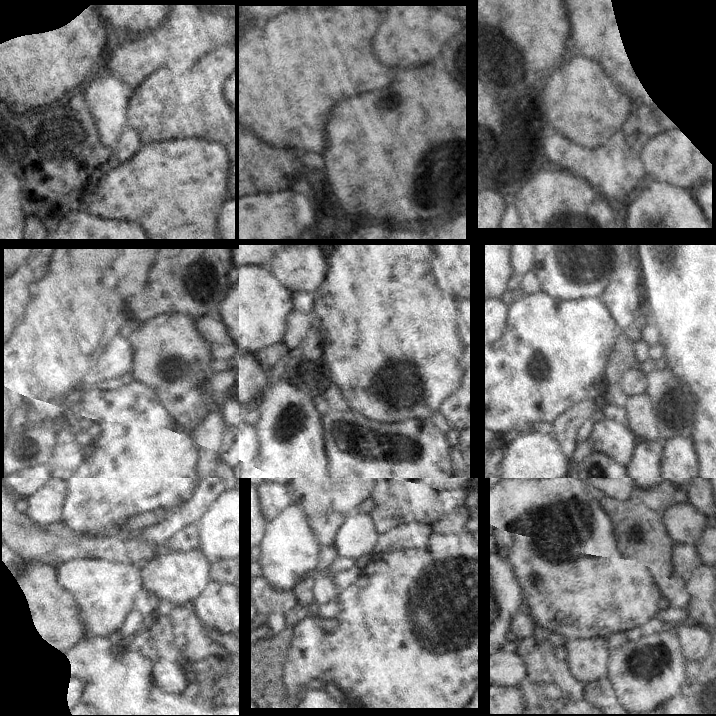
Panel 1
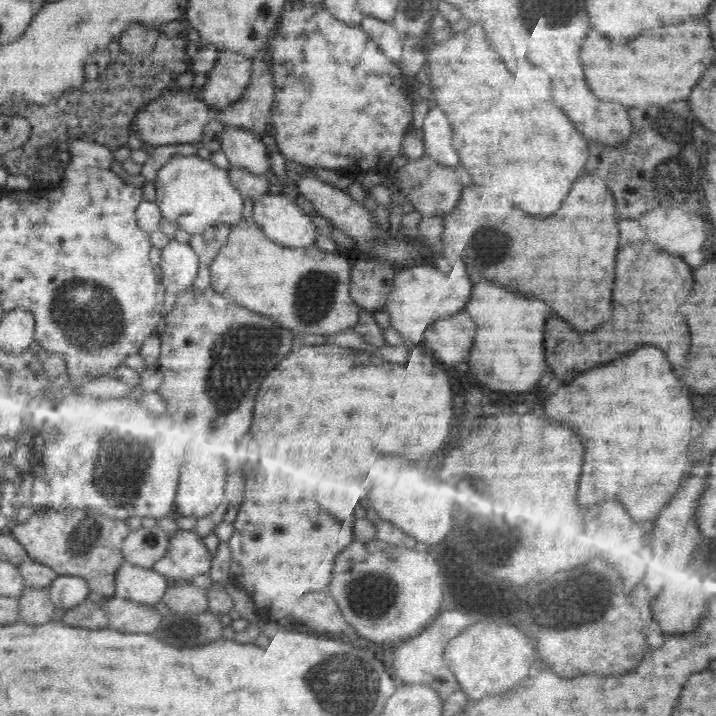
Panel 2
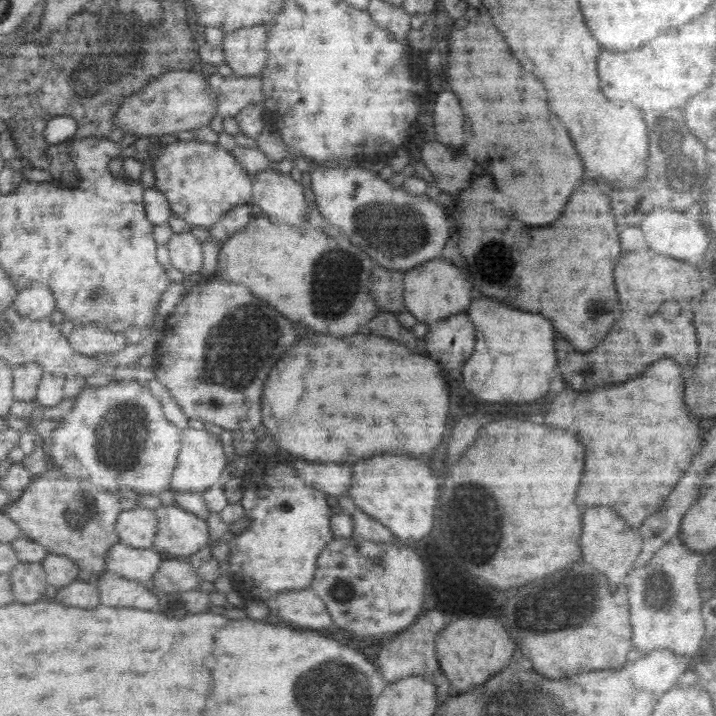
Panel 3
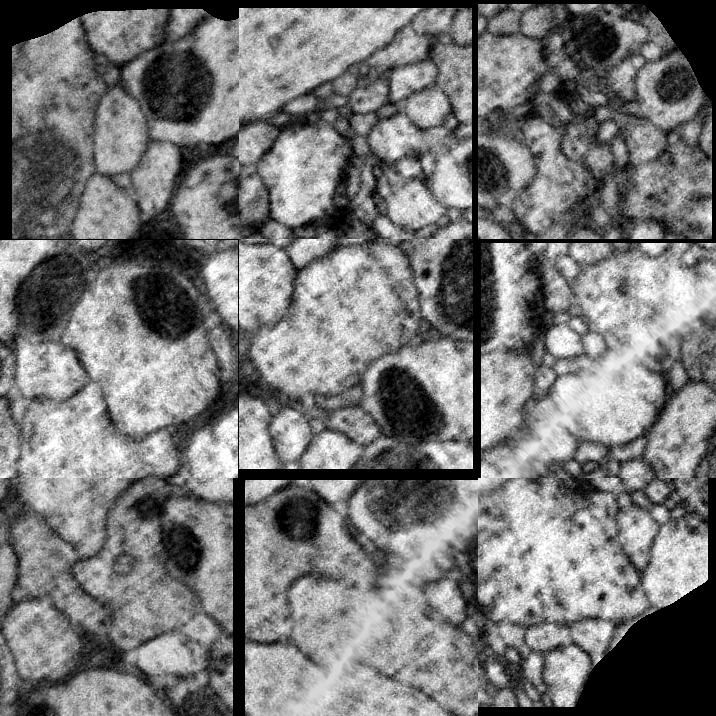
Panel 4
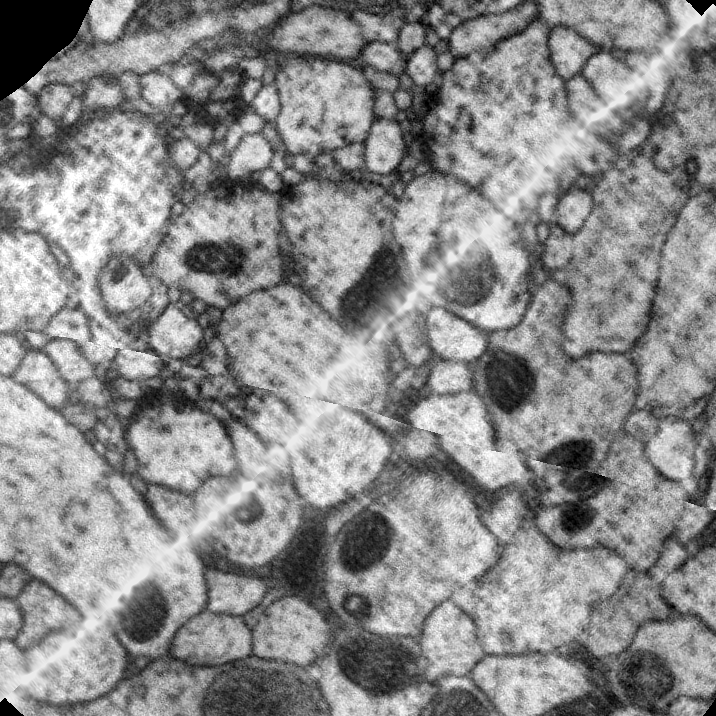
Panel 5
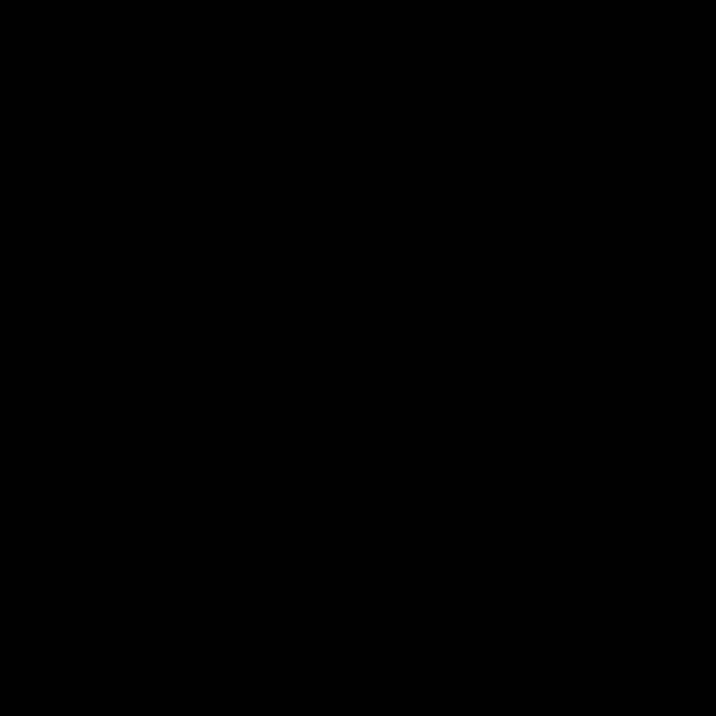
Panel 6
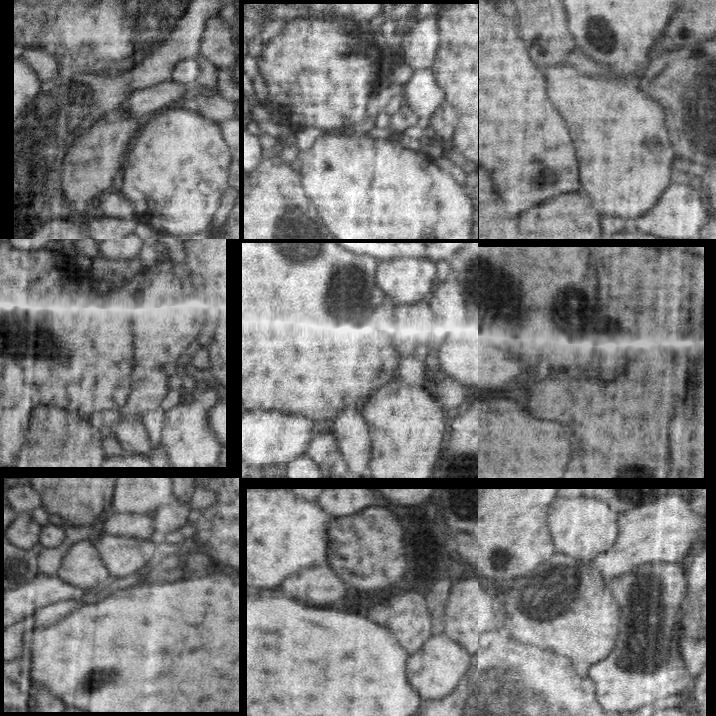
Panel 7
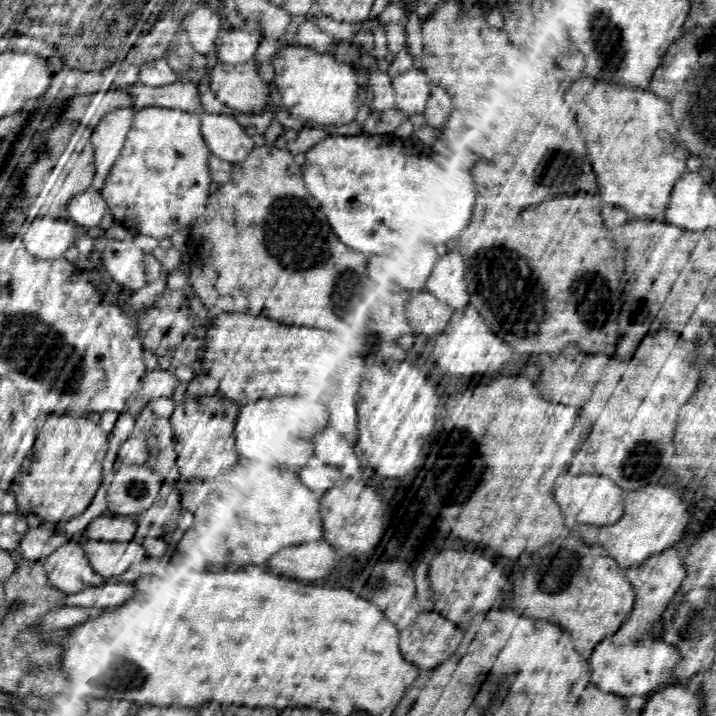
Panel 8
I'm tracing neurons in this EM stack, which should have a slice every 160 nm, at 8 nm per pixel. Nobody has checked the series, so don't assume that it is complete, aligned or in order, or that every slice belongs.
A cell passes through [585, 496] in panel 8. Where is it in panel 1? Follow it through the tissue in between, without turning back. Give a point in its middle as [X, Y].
[411, 32]

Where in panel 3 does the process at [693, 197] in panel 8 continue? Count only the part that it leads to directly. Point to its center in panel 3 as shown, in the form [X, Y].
[670, 233]

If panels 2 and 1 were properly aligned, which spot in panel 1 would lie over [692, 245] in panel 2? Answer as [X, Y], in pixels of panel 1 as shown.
[111, 90]

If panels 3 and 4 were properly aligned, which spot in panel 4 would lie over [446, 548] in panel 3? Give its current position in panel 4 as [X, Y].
[166, 266]

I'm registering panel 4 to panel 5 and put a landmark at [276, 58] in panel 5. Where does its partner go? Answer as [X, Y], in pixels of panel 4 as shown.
[675, 361]

